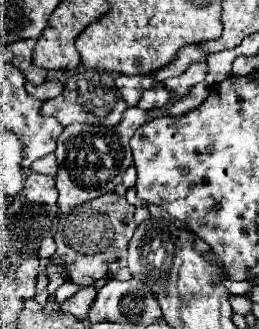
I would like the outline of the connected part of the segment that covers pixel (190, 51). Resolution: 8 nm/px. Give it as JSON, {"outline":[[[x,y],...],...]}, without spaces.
{"outline":[[[190,44],[190,46],[184,46],[184,48],[180,48],[178,50],[178,56],[170,62],[170,64],[166,64],[164,68],[160,68],[160,70],[154,70],[150,76],[152,78],[156,78],[156,80],[160,80],[160,82],[164,82],[164,80],[168,80],[168,78],[172,78],[172,76],[180,76],[180,74],[184,74],[184,70],[192,64],[192,62],[200,62],[200,60],[206,60],[208,56],[202,52],[202,50],[198,50],[198,46],[194,44]]]}

